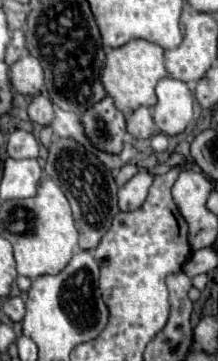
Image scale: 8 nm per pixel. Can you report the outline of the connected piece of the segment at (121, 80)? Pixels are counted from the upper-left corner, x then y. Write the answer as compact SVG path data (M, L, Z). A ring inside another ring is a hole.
M136 39L128 41L122 47L110 49L106 55L106 67L102 71L102 83L106 93L114 99L116 107L124 113L130 115L134 109L140 105L156 105L156 93L154 87L156 83L166 77L166 67L164 67L164 49L156 43Z

